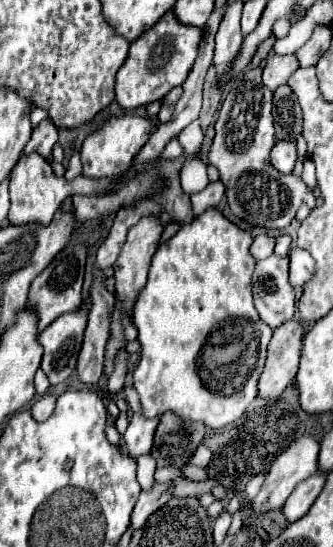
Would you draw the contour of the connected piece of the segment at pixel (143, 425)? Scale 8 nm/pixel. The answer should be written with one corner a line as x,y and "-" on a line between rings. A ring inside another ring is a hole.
125,388
126,400
129,408
133,412
132,419
123,434
129,456
137,458
141,454
149,454
151,444
153,444
153,434
155,434
155,424
157,418
148,419
141,414
139,396
135,388

